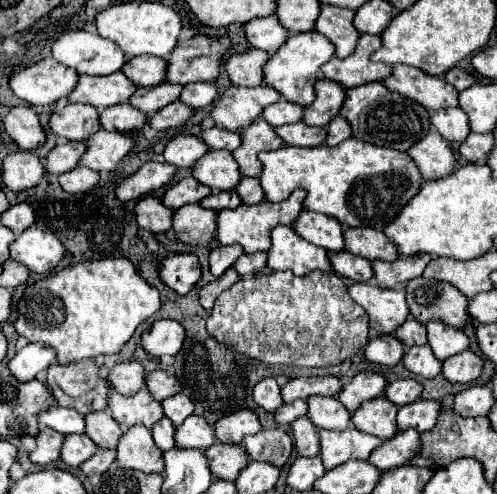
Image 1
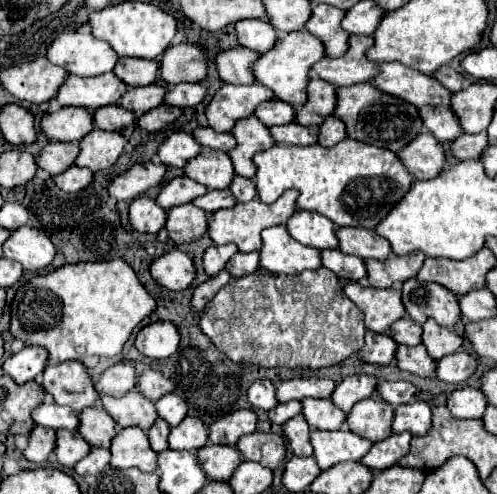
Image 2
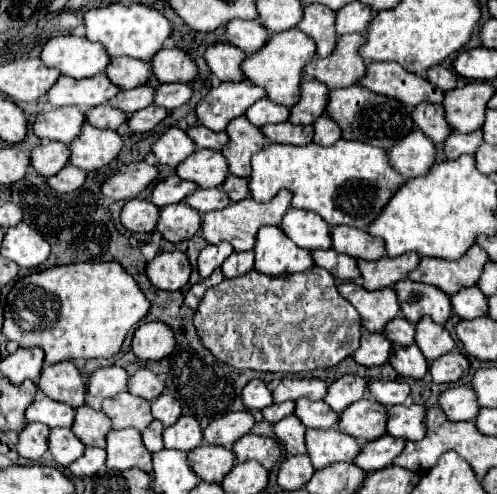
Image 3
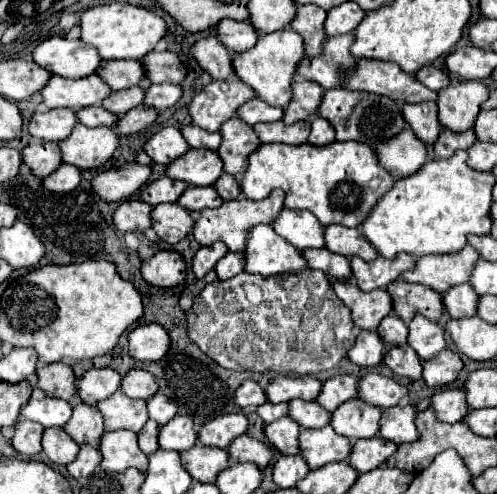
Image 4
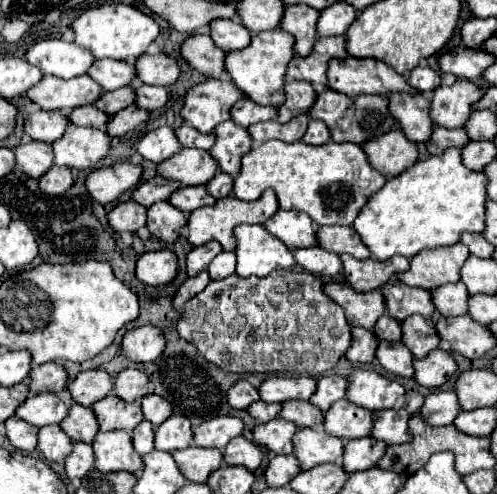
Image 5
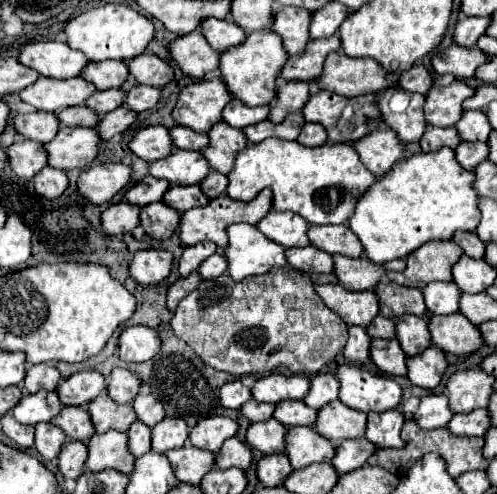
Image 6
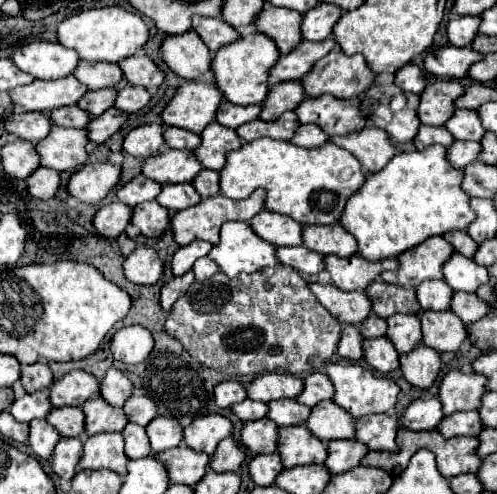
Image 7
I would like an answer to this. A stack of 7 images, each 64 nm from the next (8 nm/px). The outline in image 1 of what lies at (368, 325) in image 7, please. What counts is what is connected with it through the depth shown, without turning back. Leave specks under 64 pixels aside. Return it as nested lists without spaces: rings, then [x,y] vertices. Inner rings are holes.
[[[408,318],[398,330],[396,330],[396,338],[404,344],[404,346],[422,346],[426,344],[428,336],[426,336],[426,326],[416,322],[414,318]]]

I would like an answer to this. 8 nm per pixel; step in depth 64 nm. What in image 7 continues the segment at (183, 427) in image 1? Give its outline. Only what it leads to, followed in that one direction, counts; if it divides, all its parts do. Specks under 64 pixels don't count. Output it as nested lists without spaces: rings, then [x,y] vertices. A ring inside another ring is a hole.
[[[166,416],[154,418],[154,420],[146,426],[146,432],[148,432],[148,438],[150,438],[150,444],[152,444],[154,454],[158,454],[158,452],[162,452],[162,450],[176,448],[176,446],[180,446],[182,440],[184,440],[180,422],[172,420],[172,418],[166,418]]]

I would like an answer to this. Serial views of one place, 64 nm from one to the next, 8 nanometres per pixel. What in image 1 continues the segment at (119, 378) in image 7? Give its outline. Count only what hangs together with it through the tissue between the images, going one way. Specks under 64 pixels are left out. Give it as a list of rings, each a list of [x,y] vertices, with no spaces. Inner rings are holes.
[[[156,370],[156,372],[150,372],[148,374],[148,382],[146,382],[150,394],[156,398],[156,400],[166,400],[168,396],[176,396],[178,392],[182,392],[182,384],[176,376],[170,376],[162,370]]]

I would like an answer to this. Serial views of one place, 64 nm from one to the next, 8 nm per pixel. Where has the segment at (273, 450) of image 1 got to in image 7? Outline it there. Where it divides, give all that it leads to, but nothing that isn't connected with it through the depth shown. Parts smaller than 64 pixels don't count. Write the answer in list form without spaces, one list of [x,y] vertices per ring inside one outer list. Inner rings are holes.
[[[230,436],[230,438],[224,438],[216,452],[212,454],[210,458],[210,468],[216,470],[216,472],[228,472],[228,470],[240,470],[242,462],[246,460],[246,454],[244,450],[240,448],[240,444]]]

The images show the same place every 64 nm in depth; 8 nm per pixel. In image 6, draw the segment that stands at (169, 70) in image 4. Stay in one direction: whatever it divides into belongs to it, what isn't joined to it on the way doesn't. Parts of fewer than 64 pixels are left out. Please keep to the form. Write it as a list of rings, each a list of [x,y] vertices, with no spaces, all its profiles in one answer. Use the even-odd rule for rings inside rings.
[[[140,54],[128,62],[130,74],[138,80],[138,84],[148,84],[148,86],[166,86],[174,78],[174,70],[168,62],[154,54]]]

